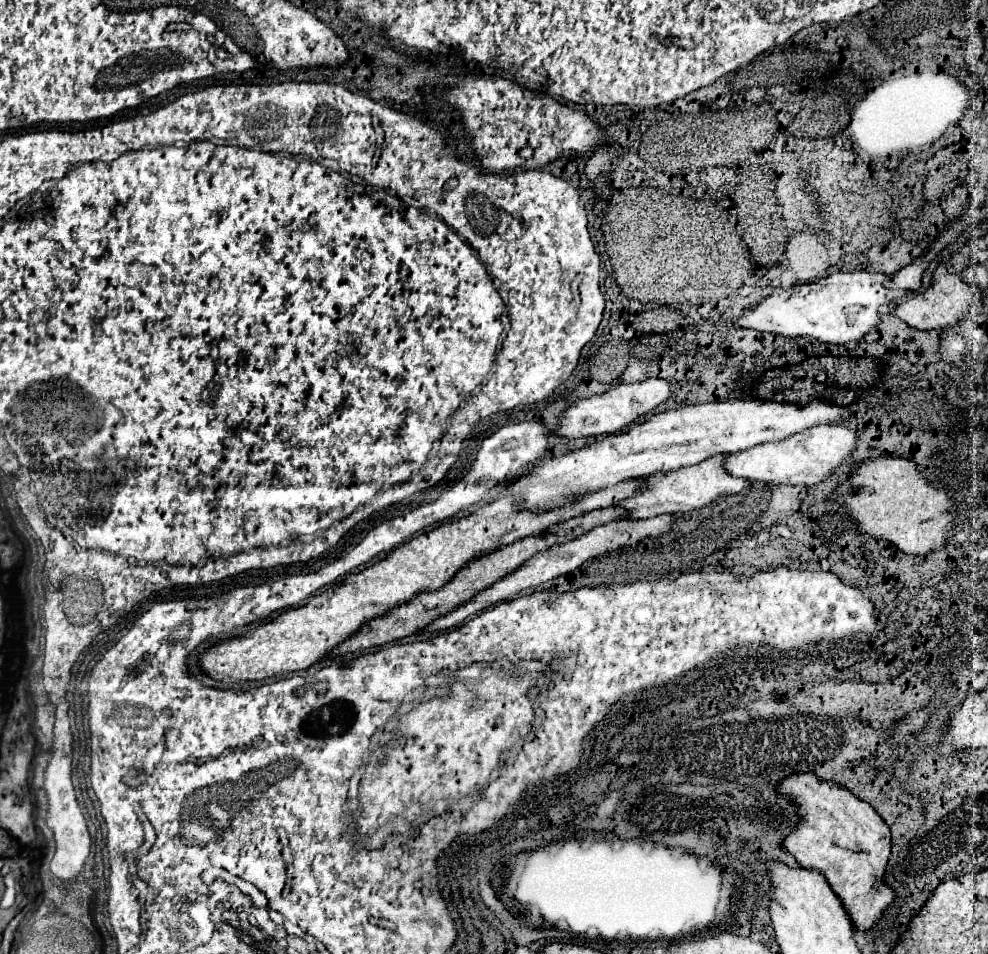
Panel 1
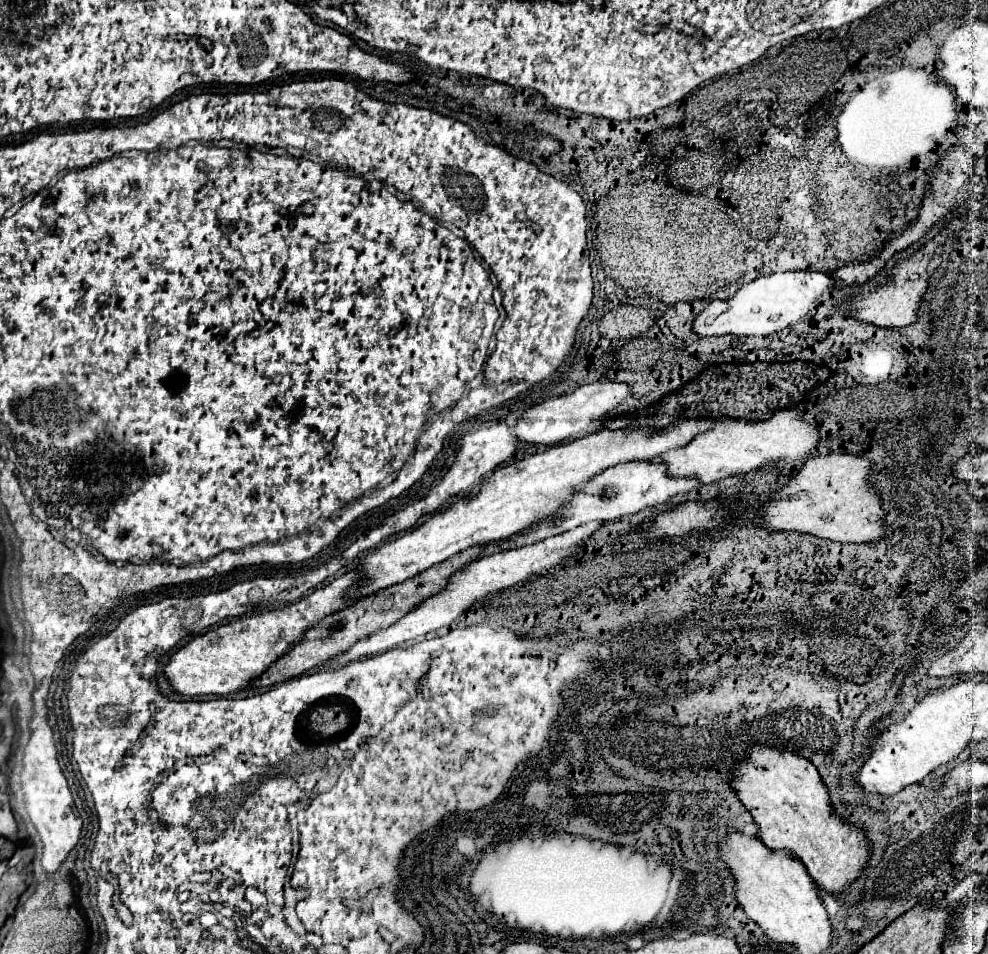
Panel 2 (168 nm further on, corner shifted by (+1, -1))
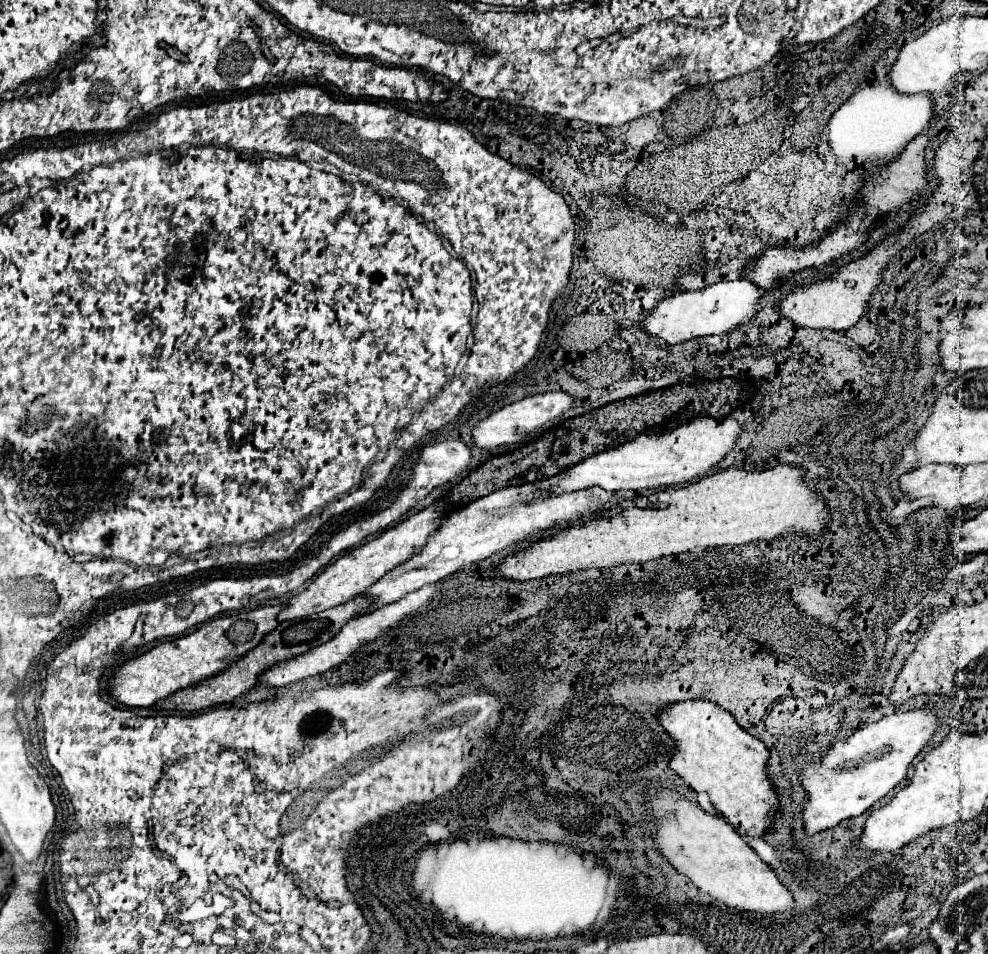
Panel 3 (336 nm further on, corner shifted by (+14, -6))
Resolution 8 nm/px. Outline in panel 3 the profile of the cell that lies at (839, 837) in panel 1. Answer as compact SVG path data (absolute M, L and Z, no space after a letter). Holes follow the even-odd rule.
M708 700L678 702L676 706L666 708L660 714L660 720L664 722L666 732L676 740L676 752L670 760L670 768L678 772L678 776L684 778L684 782L690 788L708 794L710 802L716 806L718 812L722 812L728 824L732 824L736 830L744 832L750 838L764 840L770 834L774 822L780 818L780 794L768 776L768 760L770 760L768 746L758 738L750 736L744 728L740 728L734 716L730 716L726 710Z

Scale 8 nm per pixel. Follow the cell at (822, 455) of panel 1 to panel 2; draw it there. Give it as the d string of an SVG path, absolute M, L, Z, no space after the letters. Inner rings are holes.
M779 411L765 421L733 421L727 425L715 425L715 429L693 437L693 441L689 441L683 449L669 449L667 453L647 461L665 463L671 477L695 477L701 485L707 485L723 477L759 469L769 461L803 461L811 455L811 449L817 447L819 439L819 431L807 425L795 411Z

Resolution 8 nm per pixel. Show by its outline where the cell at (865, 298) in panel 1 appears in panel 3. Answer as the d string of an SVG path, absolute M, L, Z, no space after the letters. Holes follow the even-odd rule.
M750 280L718 282L698 292L682 292L664 298L650 316L644 316L642 330L666 340L668 344L682 344L700 336L726 334L740 328L742 324L748 324L760 310L762 300L764 290Z

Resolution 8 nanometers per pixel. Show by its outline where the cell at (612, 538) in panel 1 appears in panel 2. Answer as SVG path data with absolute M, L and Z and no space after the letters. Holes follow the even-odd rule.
M591 521L587 525L579 525L579 527L571 529L567 533L553 535L553 537L547 537L543 541L519 547L519 549L501 551L501 553L495 553L495 555L489 555L489 557L481 557L479 561L473 561L471 565L455 571L449 577L449 583L439 593L435 593L433 597L427 597L425 601L421 601L419 605L415 605L415 609L411 609L411 613L407 613L407 617L395 621L395 625L389 625L387 629L379 629L377 633L371 633L371 635L363 637L351 649L335 655L335 659L331 657L325 663L325 667L347 665L347 663L351 663L355 659L361 659L361 657L379 655L379 653L385 653L387 649L399 647L399 645L409 643L409 641L413 641L413 639L417 639L421 635L427 635L429 631L435 631L435 629L441 629L441 627L449 627L455 621L455 617L459 617L461 613L465 613L471 607L471 603L475 603L477 599L483 599L485 595L495 593L495 591L503 591L503 589L507 589L507 587L523 581L523 579L527 579L531 573L541 573L543 569L549 569L549 567L557 565L561 561L561 557L575 553L579 549L579 543L583 539L591 537L591 533L597 531L601 525L603 525L601 521Z

